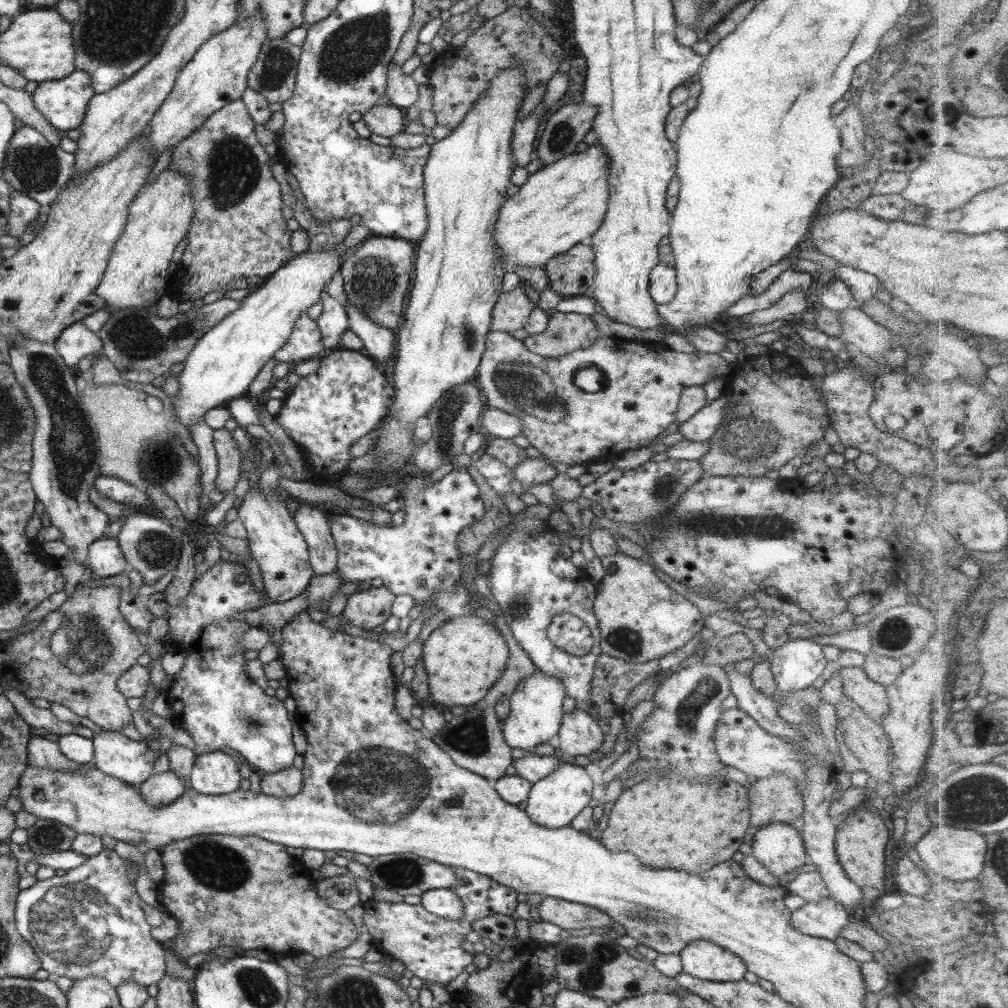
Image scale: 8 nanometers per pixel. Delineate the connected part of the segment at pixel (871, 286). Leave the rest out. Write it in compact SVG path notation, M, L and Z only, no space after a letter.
M840 264L834 272L836 277L850 289L855 306L862 306L865 302L876 298L876 294L878 294L881 287L878 278Z

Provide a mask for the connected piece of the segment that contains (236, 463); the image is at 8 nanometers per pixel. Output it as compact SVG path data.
M218 429L213 432L214 446L219 462L218 477L213 483L216 490L222 493L236 488L242 475L242 456L238 449L238 442L232 437L228 429Z

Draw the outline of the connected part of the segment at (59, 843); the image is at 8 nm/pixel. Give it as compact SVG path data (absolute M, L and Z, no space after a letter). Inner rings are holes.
M37 819L33 826L27 828L27 845L38 854L48 854L54 851L63 851L71 848L73 840L77 837L77 832L62 825L60 822L52 820Z

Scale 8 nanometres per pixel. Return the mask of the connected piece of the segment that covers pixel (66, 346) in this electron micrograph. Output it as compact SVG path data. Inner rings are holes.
M83 321L68 326L54 344L58 354L70 368L78 365L84 356L95 354L104 346L94 332L86 328Z

